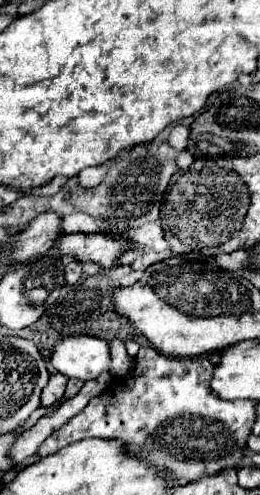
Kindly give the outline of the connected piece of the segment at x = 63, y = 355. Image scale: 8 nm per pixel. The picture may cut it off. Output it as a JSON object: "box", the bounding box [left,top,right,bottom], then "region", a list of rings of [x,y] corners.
{"box":[50,334,108,382],"region":[[[74,334],[52,346],[50,366],[66,378],[78,378],[84,382],[94,380],[100,372],[108,370],[108,364],[108,342],[94,336]]]}

